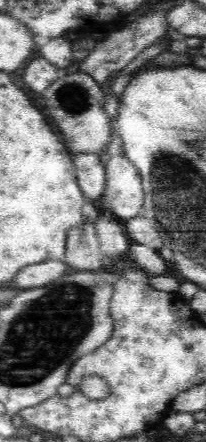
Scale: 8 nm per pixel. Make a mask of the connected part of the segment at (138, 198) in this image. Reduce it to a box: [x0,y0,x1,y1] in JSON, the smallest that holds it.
[101,154,144,222]

